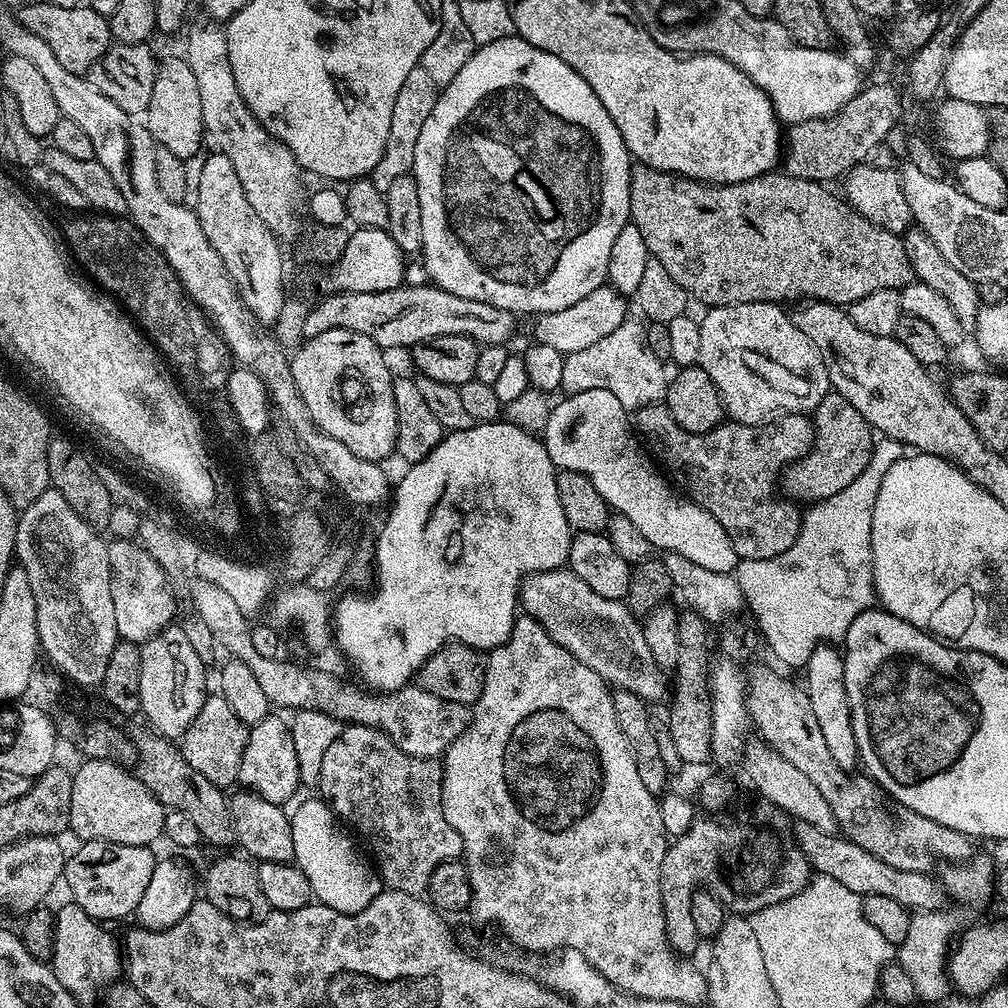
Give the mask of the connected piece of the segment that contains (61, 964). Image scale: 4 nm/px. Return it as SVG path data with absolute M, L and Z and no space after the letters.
M67 902L55 909L56 929L54 930L54 950L50 967L62 982L64 989L81 1006L97 1003L98 997L110 984L115 984L122 976L122 950L118 940L86 914L74 902Z

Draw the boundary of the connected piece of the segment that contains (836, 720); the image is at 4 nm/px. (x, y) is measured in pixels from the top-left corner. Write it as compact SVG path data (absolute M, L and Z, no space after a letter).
M828 642L817 644L802 675L804 675L802 684L810 698L810 707L818 717L818 727L822 729L822 738L826 738L826 746L830 746L830 754L834 754L834 760L843 768L855 769L854 766L857 767L860 759L861 745L856 744L858 733L852 725L850 702L846 698L844 657L841 649Z

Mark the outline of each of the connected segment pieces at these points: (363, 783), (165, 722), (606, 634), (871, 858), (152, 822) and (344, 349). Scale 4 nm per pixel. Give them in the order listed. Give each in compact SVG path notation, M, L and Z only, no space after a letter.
M349 723L327 747L322 759L319 795L362 844L364 839L363 847L366 852L368 847L367 855L374 861L385 889L423 897L428 891L430 874L434 874L442 862L463 857L462 838L458 838L458 830L454 830L454 826L450 826L442 814L443 777L444 770L439 759L403 753L387 733L370 725Z
M169 626L150 638L140 649L142 654L142 683L140 712L152 723L151 731L165 740L179 741L186 734L190 722L198 718L206 699L204 672L206 666L180 626Z
M565 566L529 576L520 585L518 604L547 630L554 642L570 650L578 662L590 666L590 670L601 676L605 684L613 689L621 688L624 691L621 693L645 702L663 698L661 665L657 664L656 656L646 642L644 624L635 612L628 609L624 600L611 600L602 598L602 594L594 594L582 578Z
M800 820L793 825L793 833L815 873L833 877L836 882L841 882L842 886L861 898L870 894L883 894L886 898L894 898L894 902L913 913L939 912L945 907L946 889L937 877L935 880L935 875L914 870L898 870L898 866L882 862L882 858L862 850L847 837L818 830L816 826Z
M85 759L78 771L72 773L74 794L70 794L70 822L68 827L71 835L77 836L77 841L105 840L122 846L142 846L147 848L155 845L156 839L164 836L164 813L162 802L150 794L150 790L127 767L110 760Z
M328 329L317 337L303 341L304 345L291 357L294 382L298 394L310 412L310 418L326 434L338 439L353 454L358 457L384 462L396 451L396 431L398 418L394 410L394 390L392 381L394 372L388 369L384 361L385 349L380 348L370 338L363 334L346 329Z

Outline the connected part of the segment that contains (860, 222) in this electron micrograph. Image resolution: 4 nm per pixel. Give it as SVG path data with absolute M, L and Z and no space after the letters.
M639 162L633 163L627 172L626 191L630 194L630 220L642 234L648 247L649 257L662 262L667 273L674 278L678 286L687 292L693 301L701 300L704 306L721 308L731 304L762 302L763 300L769 302L800 300L796 302L819 302L847 306L858 302L858 298L866 298L866 294L874 294L874 290L886 290L887 288L899 290L913 283L912 266L906 256L906 246L903 239L897 233L889 232L888 229L880 228L874 222L867 220L862 212L856 211L853 205L845 202L839 195L836 197L834 193L827 192L827 187L823 183L792 177L783 171L773 170L767 176L759 176L737 184L702 184L698 180L685 180L683 176L675 176L672 172L663 172Z

